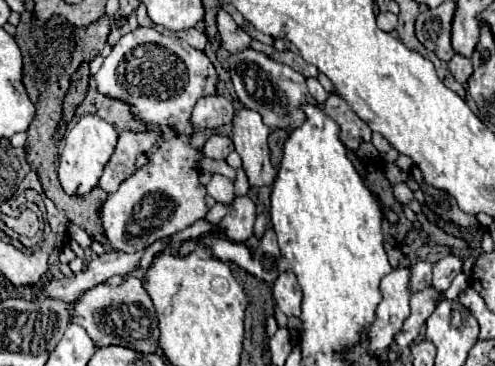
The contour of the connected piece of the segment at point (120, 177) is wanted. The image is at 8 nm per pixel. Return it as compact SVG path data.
M119 131L119 143L115 147L115 153L111 155L109 163L103 169L103 175L99 179L99 187L107 193L115 193L117 187L133 175L135 171L135 161L139 155L147 153L157 141L159 141L157 131Z

